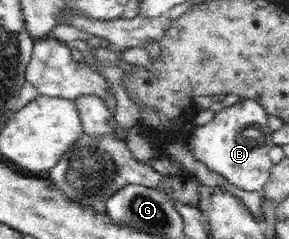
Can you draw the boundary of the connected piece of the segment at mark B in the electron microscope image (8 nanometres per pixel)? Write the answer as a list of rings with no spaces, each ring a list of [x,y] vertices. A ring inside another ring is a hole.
[[[255,99],[225,107],[209,124],[198,126],[190,138],[192,155],[211,172],[224,176],[231,184],[249,191],[260,191],[272,167],[268,152],[273,145],[267,124],[268,112]]]

